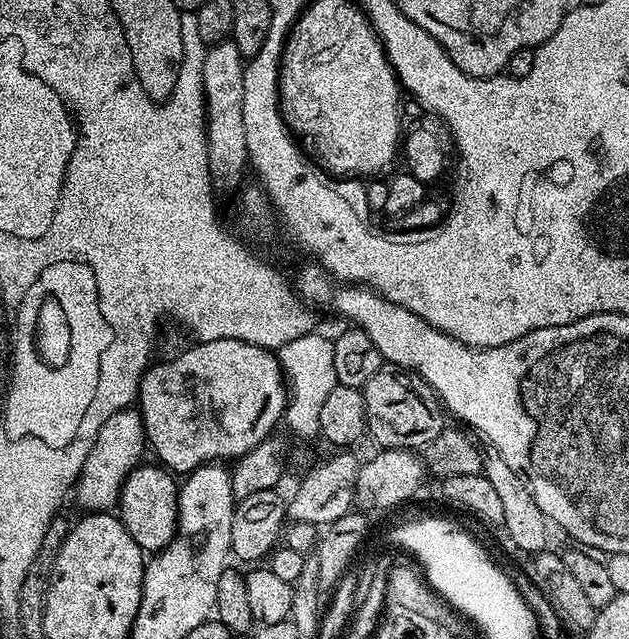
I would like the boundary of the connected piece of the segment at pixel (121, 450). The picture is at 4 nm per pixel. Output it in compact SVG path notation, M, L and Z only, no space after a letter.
M128 407L117 411L117 415L109 415L101 431L97 431L97 439L93 443L93 451L89 451L85 459L85 467L81 467L79 479L73 486L73 497L87 511L114 510L119 504L119 492L125 479L139 468L144 460L143 449L145 453L147 448L147 428L143 426L143 415L138 408Z

